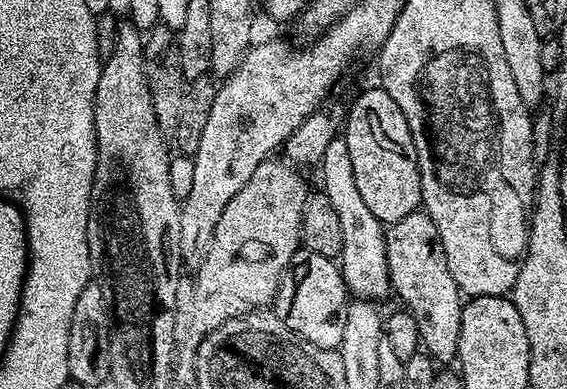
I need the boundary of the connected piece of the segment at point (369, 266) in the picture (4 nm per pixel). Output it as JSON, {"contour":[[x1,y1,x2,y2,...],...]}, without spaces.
{"contour":[[342,135,330,139,326,147,326,155,322,155,318,166,322,191,326,199,330,199,330,204,334,207,334,212,338,215,340,226,342,227,342,251,338,258,340,273,344,276,344,281,348,285,349,294,353,298,361,301,383,302,382,299,387,293,393,292,390,271,388,270,388,260,386,259,386,239,384,234,386,226,383,221,379,221,370,207,366,207,366,202,362,200,362,195,358,192,358,183,354,183,354,166,350,163,350,147,346,147,346,139]]}

